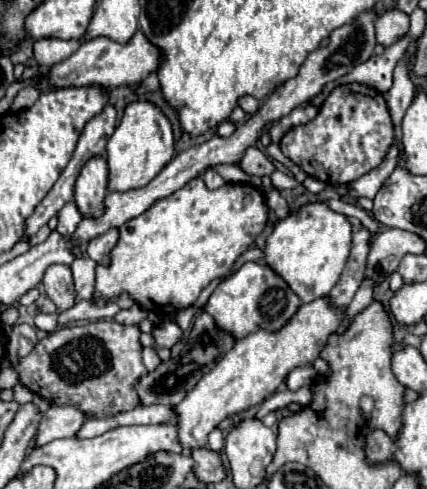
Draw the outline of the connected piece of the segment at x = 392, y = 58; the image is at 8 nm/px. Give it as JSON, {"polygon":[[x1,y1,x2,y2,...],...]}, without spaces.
{"polygon":[[405,35,403,39,399,39,395,45,386,47,382,55,372,56,369,61,365,63,359,63,355,65,355,69,351,69,351,73,339,77,339,81,331,81,331,85,325,85,311,101,309,105,315,105,319,107,325,97,329,95,329,91,337,85,343,85,343,83,361,83,361,85,367,85,367,87,373,87,381,93,387,93,389,87,393,85,393,67,395,63,403,57,407,45,409,45,409,35]]}

